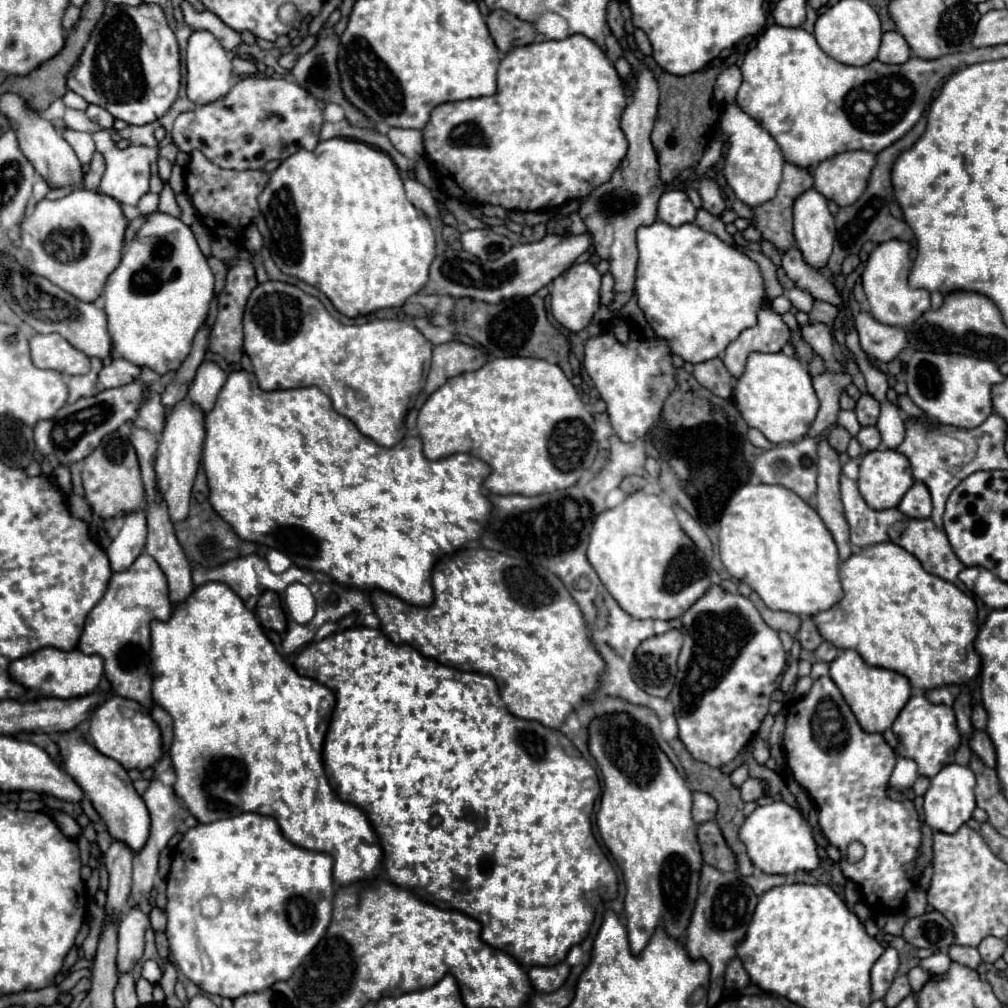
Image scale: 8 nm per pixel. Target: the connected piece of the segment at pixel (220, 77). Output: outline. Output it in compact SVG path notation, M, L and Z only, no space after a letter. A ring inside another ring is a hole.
M193 31L187 45L187 97L197 103L205 105L209 101L217 101L225 97L225 93L231 89L231 57L221 47L217 37L209 31Z

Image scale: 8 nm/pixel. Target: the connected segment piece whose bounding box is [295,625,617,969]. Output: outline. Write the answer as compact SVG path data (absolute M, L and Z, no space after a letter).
M359 625L331 633L321 641L313 641L297 655L295 669L299 675L317 679L337 697L331 727L323 747L325 771L339 799L353 803L367 813L371 825L381 837L385 857L383 867L387 877L395 885L409 889L421 901L429 901L439 909L457 909L477 919L483 925L483 941L495 949L505 951L525 969L535 965L553 967L563 963L569 949L573 945L579 945L589 933L597 905L603 901L613 901L617 897L615 869L605 855L601 861L603 851L597 845L591 829L591 813L601 794L599 779L595 769L581 757L577 747L561 731L549 729L537 721L513 717L505 709L497 683L491 677L485 677L481 673L455 671L447 665L437 665L437 661L423 657L411 645L395 645L393 641L389 641L389 637L385 637L381 629Z

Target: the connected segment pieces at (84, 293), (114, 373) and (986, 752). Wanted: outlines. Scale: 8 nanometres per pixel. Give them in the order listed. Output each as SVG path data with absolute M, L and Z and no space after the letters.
M75 189L67 197L49 201L41 199L35 205L35 211L23 219L21 223L21 251L23 251L23 267L31 273L53 281L53 285L73 293L73 297L81 301L95 301L105 287L109 273L121 263L123 247L125 247L125 231L127 231L127 217L123 215L121 205L99 191L91 189Z
M117 357L101 369L99 379L97 379L97 387L101 391L121 387L127 383L133 383L135 379L139 379L139 375L141 375L141 367L137 367L135 363L123 359L123 357Z
M975 731L973 737L969 739L969 747L971 751L991 769L995 769L995 749L993 749L993 743L989 739L989 735L985 731Z

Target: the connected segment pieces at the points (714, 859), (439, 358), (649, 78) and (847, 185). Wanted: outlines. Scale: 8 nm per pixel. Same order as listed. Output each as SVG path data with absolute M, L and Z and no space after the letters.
M707 821L699 825L699 843L703 861L719 871L737 871L735 853L723 839L723 833L715 821Z
M443 343L433 349L431 371L427 375L427 383L423 393L431 395L439 387L447 383L447 379L457 377L467 371L475 371L485 365L485 357L479 349L465 343Z
M641 67L633 101L627 105L621 117L621 129L629 141L629 151L623 157L617 171L613 173L613 177L605 185L599 185L591 195L587 195L585 203L579 207L579 215L593 237L595 253L601 259L607 259L611 265L609 271L615 277L617 301L613 301L609 309L615 311L621 309L621 305L625 305L633 293L635 269L639 259L635 231L641 225L651 225L657 219L657 203L665 193L665 183L659 179L657 153L651 145L651 131L657 117L657 101L659 101L657 81L647 67Z
M849 151L831 157L815 169L815 189L839 207L853 205L867 189L875 163L877 155L867 151Z

